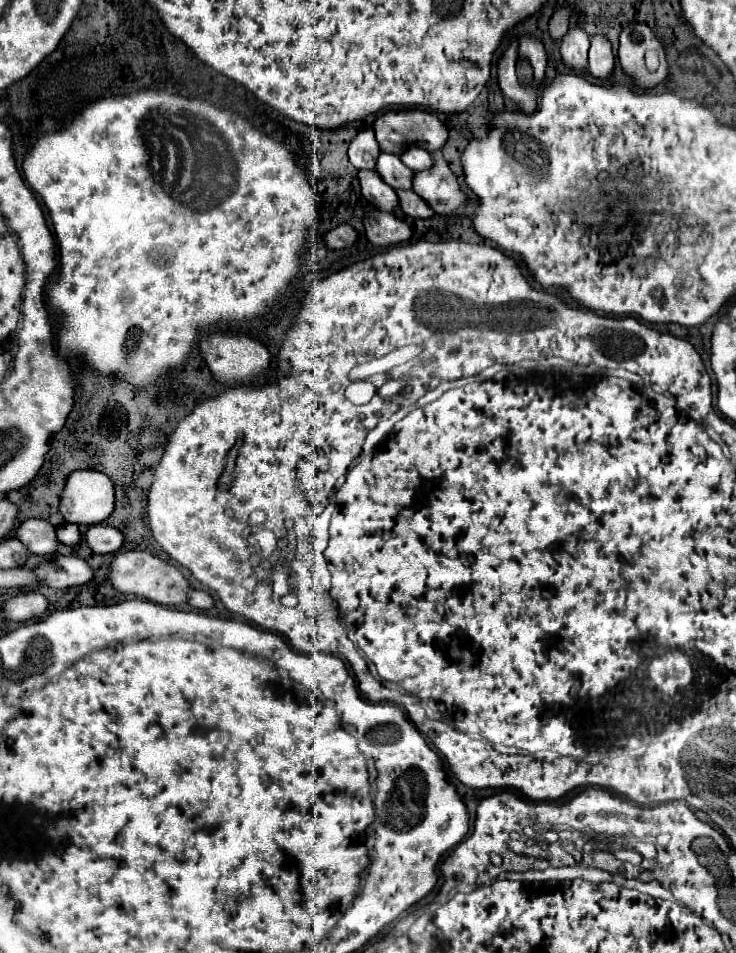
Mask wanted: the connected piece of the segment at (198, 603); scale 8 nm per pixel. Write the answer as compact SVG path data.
M190 590L188 592L188 604L198 608L198 610L210 610L214 606L214 600L208 592L202 592L202 590Z

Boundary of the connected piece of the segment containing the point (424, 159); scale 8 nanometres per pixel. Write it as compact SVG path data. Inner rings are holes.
M412 146L412 148L404 154L402 162L408 164L408 168L414 170L414 172L422 172L422 170L428 170L428 168L434 166L432 154L428 154L426 150L420 150L420 146Z

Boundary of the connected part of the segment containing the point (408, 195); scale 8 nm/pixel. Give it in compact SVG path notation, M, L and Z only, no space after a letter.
M398 190L398 198L400 198L400 208L404 214L410 214L412 218L434 218L434 210L412 190Z

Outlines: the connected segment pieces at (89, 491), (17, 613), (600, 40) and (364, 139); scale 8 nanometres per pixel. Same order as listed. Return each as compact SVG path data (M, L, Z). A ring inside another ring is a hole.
M76 470L70 474L62 498L60 512L72 524L100 524L114 510L114 484L96 470ZM92 520L92 522L78 522Z
M28 592L10 598L4 604L4 618L16 620L16 622L26 622L34 618L42 618L44 612L48 610L50 602L44 598L40 592Z
M592 36L590 38L590 60L588 60L588 72L594 78L608 80L614 72L614 56L610 42L604 36Z
M364 128L358 132L358 136L350 144L348 156L358 170L376 170L376 158L380 156L380 148L372 128Z

